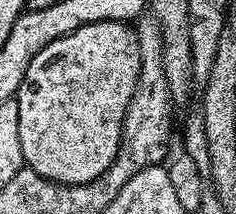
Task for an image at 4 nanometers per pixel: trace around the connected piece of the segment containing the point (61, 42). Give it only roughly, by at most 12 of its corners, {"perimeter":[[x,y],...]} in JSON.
{"perimeter":[[130,24],[49,43],[17,96],[26,168],[97,179],[139,78]]}

